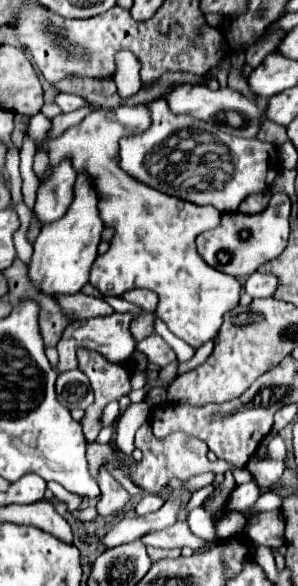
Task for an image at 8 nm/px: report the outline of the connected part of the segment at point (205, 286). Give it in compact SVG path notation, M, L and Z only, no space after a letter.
M148 103L136 105L136 107L118 107L118 109L96 109L92 111L88 117L82 119L82 123L66 129L66 133L62 133L56 139L50 139L50 129L52 129L52 121L46 119L42 113L36 113L34 117L30 117L30 127L28 127L28 135L30 139L36 143L36 149L42 149L50 163L48 169L44 173L42 179L46 179L46 175L50 171L54 171L56 163L62 163L62 159L70 159L70 163L74 163L76 173L86 173L90 175L90 183L94 183L94 189L98 191L98 211L102 215L102 221L106 227L114 229L114 237L110 239L110 247L104 255L96 257L92 271L90 271L90 283L102 293L102 295L122 295L124 291L142 287L142 289L150 289L158 295L158 307L156 307L156 315L168 325L168 329L180 337L182 341L186 341L190 347L198 349L204 343L212 341L222 325L222 317L226 311L230 311L238 299L240 299L240 283L238 279L220 273L216 269L212 269L196 251L196 237L206 231L206 229L214 229L220 223L222 213L210 205L194 205L190 201L178 199L178 197L170 197L166 193L160 193L152 187L146 187L146 183L138 183L136 179L130 179L130 175L124 175L120 163L118 163L118 147L120 147L120 139L130 137L130 135L138 135L140 131L144 131L150 125L150 109Z

